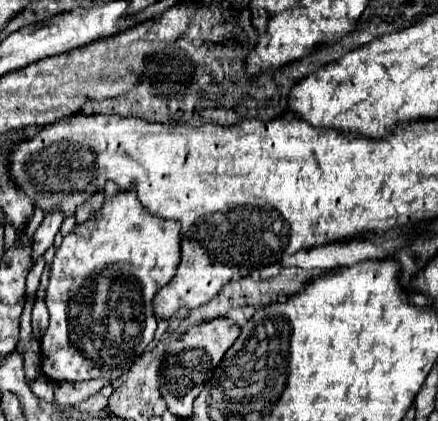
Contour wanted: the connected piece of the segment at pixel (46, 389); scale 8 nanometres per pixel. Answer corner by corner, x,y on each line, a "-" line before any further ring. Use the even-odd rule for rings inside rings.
43,376
43,382
41,380
35,380
29,384
33,388
33,394
39,396
41,400
45,402
53,402
53,382
47,380
47,376

